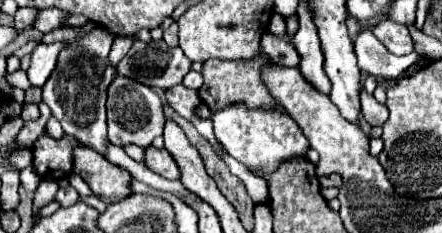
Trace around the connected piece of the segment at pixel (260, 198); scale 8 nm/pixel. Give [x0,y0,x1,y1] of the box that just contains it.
[222,156,268,204]

